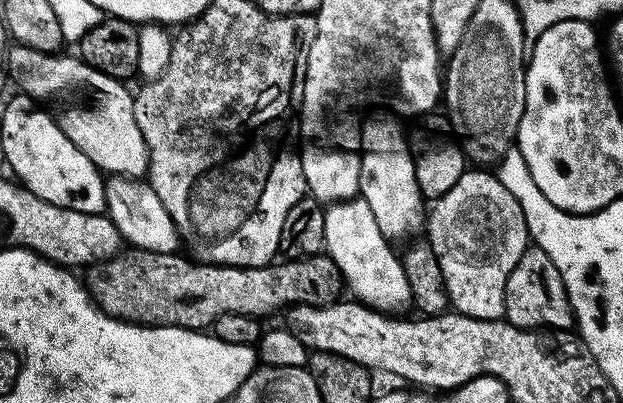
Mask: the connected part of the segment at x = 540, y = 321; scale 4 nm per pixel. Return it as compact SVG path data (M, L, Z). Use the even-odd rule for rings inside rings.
M534 246L524 250L507 280L504 317L519 329L539 330L546 326L551 330L567 330L572 327L573 313L563 285L563 275L557 270L553 258L545 254L545 250Z

